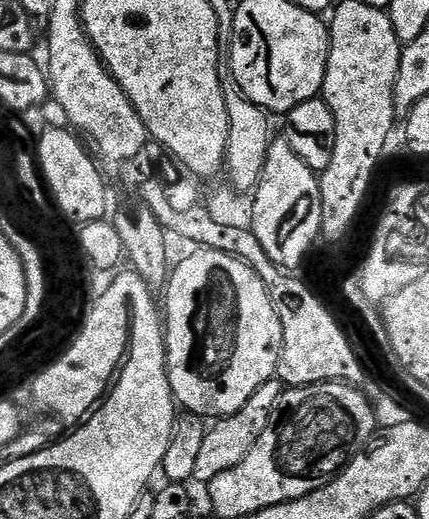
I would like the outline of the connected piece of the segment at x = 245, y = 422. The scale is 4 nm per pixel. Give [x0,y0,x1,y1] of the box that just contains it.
[194,378,284,486]

